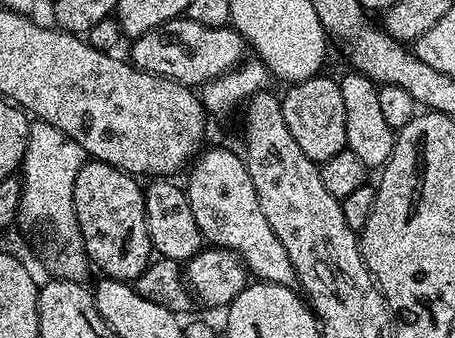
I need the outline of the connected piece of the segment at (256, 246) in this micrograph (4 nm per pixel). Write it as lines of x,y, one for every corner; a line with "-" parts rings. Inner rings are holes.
210,147
187,172
186,190
198,229
213,248
233,251
238,255
257,280
295,288
298,280
290,253
286,253
286,245
278,241
278,233
270,229
270,221
266,221
266,213
262,213
247,162
237,152
236,156
224,147

